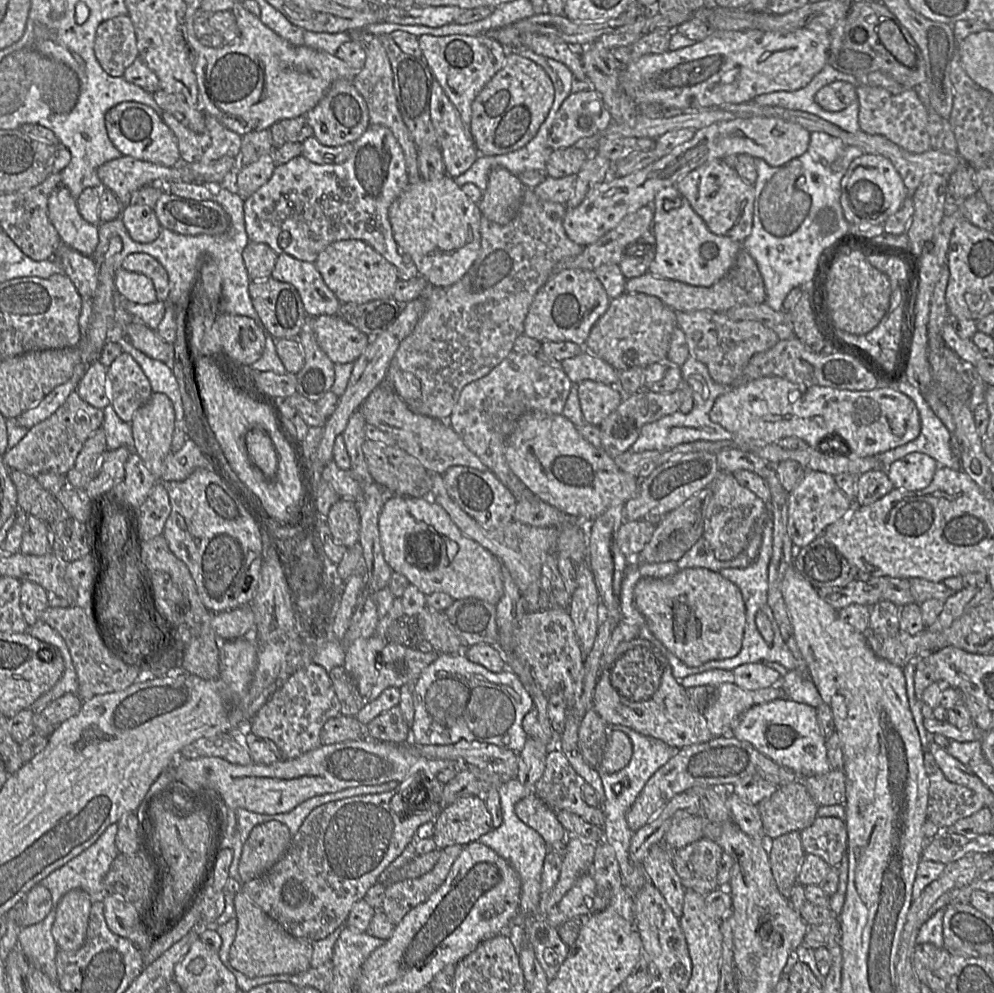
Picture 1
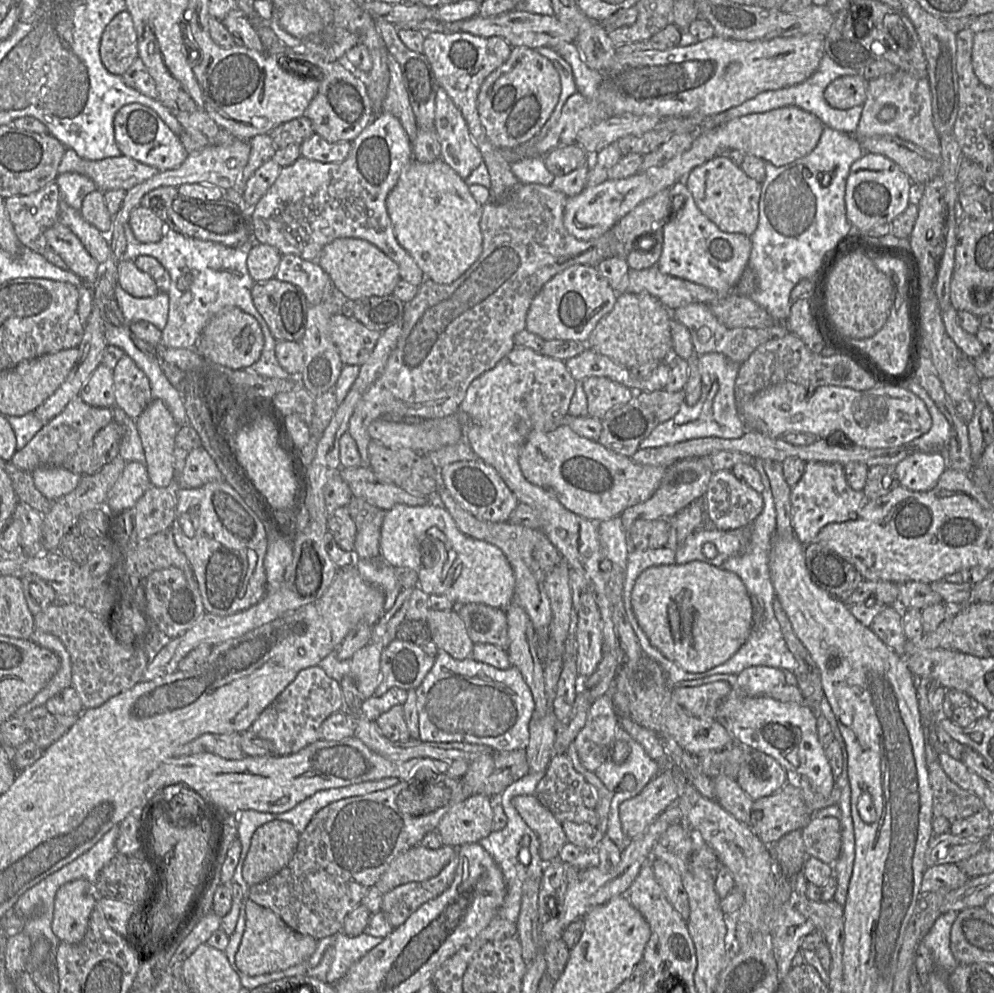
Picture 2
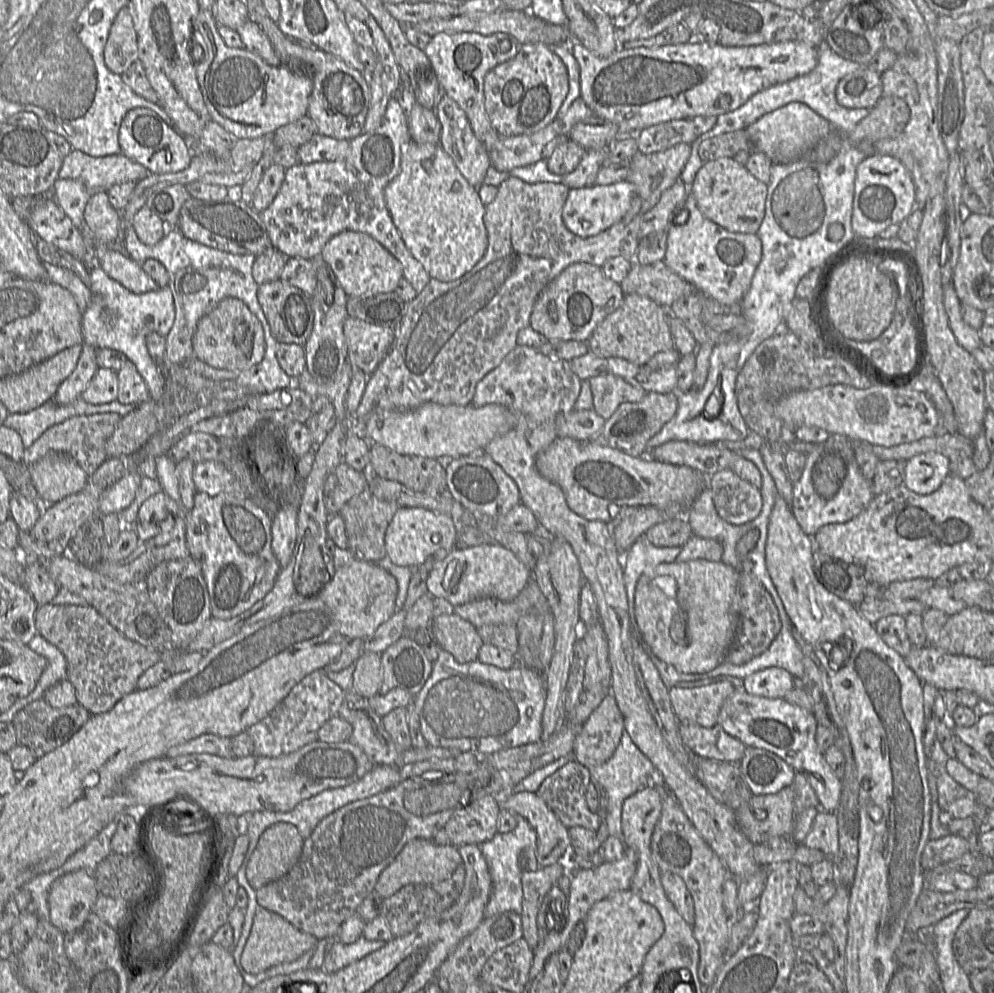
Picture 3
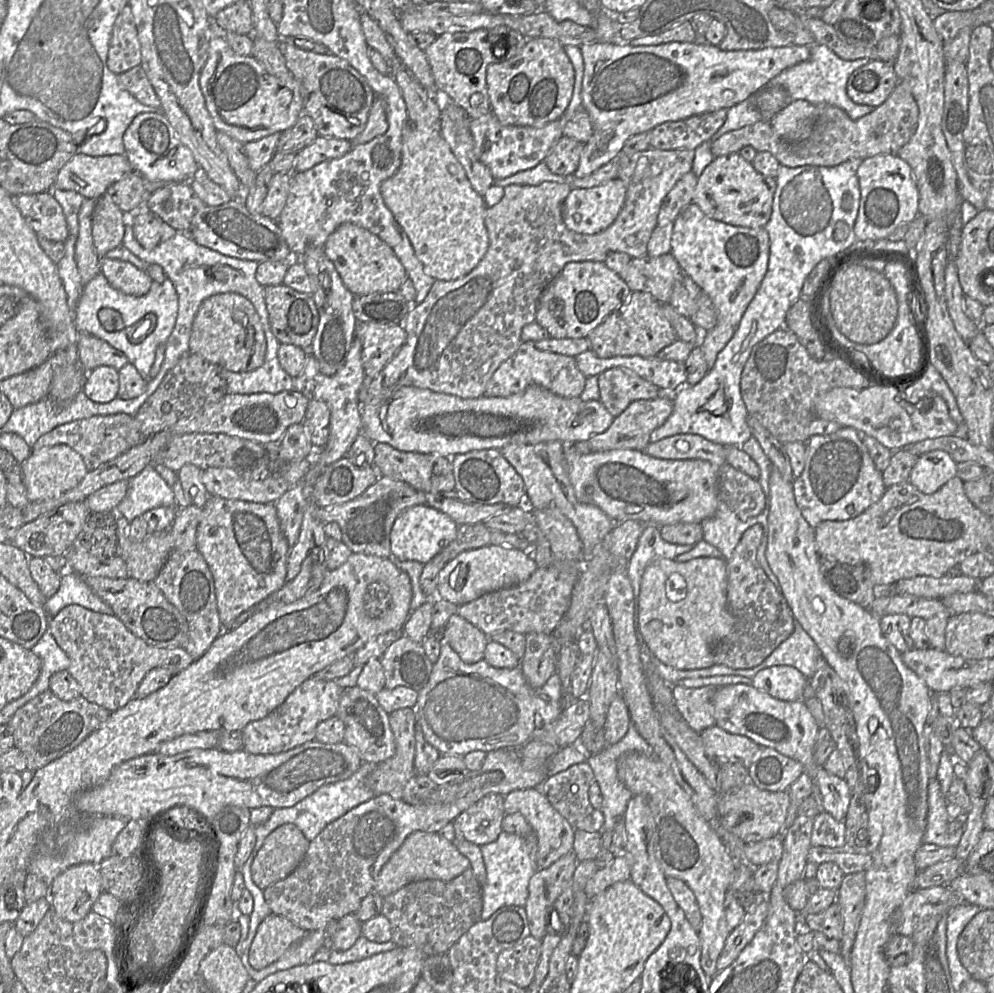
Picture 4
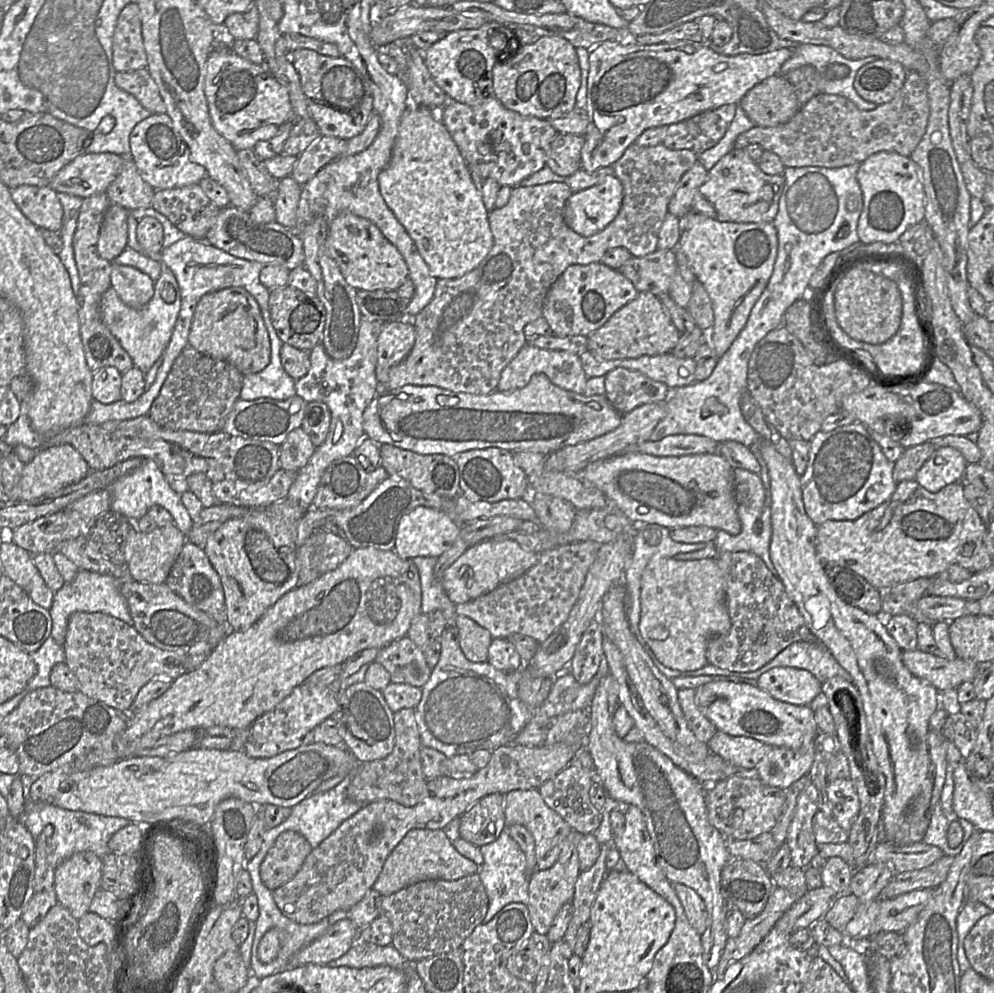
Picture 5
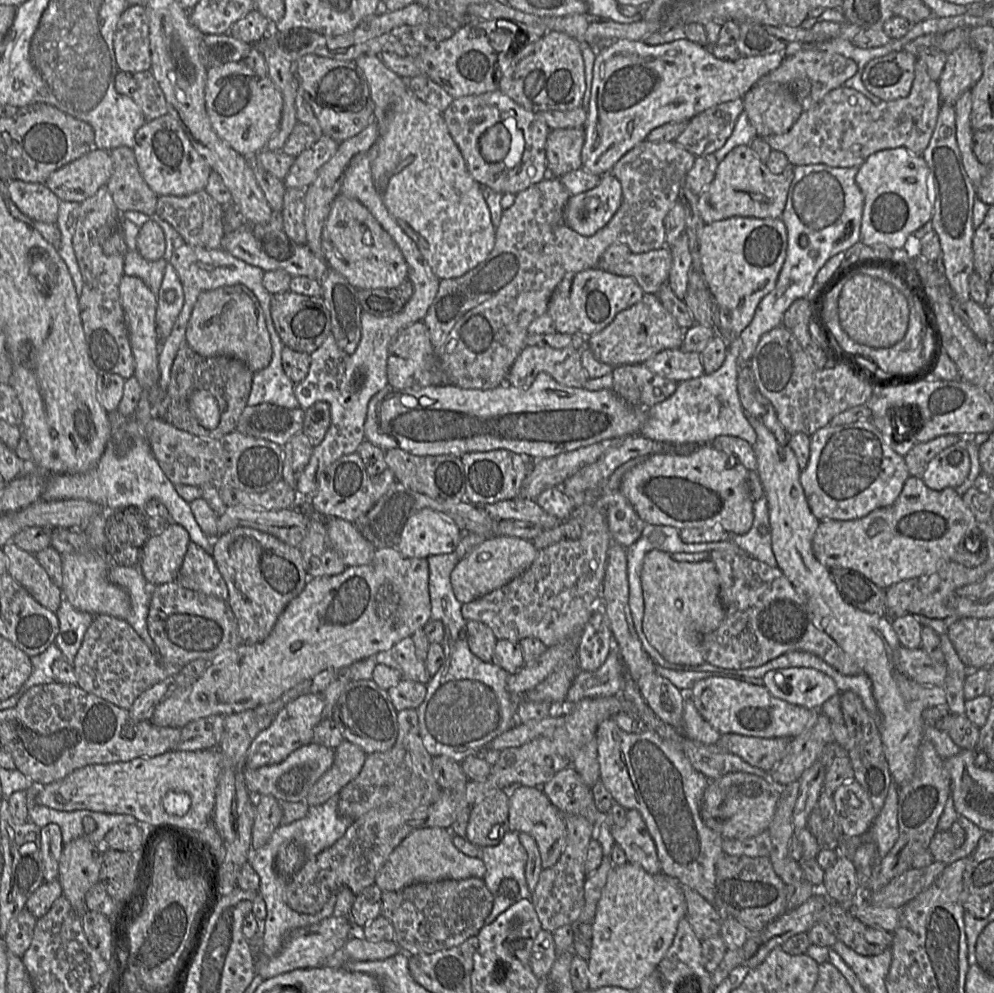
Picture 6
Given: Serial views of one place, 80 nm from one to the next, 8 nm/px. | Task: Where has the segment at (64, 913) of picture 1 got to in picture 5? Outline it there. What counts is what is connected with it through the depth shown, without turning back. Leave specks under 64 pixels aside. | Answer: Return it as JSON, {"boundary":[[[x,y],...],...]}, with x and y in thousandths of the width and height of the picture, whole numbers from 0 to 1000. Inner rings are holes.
{"boundary":[[[91,857],[77,858],[60,868],[54,880],[57,908],[79,926],[101,894],[103,864]]]}

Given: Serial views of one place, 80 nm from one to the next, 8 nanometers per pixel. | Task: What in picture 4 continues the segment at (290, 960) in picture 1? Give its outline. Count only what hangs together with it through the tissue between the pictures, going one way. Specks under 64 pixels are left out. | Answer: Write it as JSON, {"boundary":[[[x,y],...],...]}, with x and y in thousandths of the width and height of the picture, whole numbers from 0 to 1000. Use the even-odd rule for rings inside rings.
{"boundary":[[[271,920],[261,931],[253,950],[249,968],[258,977],[266,976],[279,968],[290,955],[302,948],[309,939],[290,925]]]}

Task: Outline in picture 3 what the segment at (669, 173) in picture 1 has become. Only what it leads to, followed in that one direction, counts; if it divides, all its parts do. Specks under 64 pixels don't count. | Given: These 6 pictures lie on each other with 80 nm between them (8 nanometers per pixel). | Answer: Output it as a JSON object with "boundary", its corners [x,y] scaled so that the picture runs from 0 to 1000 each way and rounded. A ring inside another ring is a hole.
{"boundary":[[[796,103],[768,116],[749,129],[758,151],[773,157],[778,165],[795,165],[809,158],[839,131],[836,125],[807,103]],[[632,181],[615,185],[593,185],[573,190],[565,211],[568,228],[585,239],[598,238],[623,223],[633,211],[638,199],[638,187]]]}

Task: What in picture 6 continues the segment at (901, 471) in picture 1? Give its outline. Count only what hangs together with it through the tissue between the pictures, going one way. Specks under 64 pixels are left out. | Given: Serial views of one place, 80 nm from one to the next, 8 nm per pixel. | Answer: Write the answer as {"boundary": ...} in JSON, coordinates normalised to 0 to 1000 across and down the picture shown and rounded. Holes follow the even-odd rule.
{"boundary":[[[969,442],[953,450],[935,465],[926,480],[934,491],[946,494],[953,490],[963,491],[971,485],[977,472],[973,445]]]}

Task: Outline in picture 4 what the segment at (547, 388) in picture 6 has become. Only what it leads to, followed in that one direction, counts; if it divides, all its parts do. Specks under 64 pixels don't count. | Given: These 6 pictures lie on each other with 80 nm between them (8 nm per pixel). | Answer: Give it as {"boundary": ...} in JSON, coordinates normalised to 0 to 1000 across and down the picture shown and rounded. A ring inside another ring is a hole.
{"boundary":[[[539,387],[511,400],[484,399],[478,402],[466,402],[457,398],[409,389],[402,391],[390,401],[364,408],[364,437],[375,446],[387,446],[404,455],[455,461],[480,453],[504,453],[516,447],[537,448],[544,445],[562,444],[570,449],[607,436],[615,429],[618,421],[603,403],[586,404],[582,400],[567,401]]]}

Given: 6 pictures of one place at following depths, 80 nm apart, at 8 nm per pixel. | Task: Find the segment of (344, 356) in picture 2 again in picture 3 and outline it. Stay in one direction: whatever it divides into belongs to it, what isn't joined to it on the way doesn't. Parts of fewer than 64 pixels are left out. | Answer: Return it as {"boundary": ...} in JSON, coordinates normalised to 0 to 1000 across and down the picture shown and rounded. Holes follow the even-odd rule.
{"boundary":[[[352,318],[346,324],[345,335],[349,364],[370,380],[386,363],[397,341],[396,330],[372,326]]]}

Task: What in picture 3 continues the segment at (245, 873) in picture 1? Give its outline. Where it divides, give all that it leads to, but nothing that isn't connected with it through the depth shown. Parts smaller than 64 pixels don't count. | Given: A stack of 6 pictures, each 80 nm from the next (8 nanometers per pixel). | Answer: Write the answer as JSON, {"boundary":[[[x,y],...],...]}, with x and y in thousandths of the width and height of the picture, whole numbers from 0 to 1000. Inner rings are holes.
{"boundary":[[[279,828],[268,834],[247,873],[252,892],[259,896],[291,878],[304,859],[306,846],[291,828]]]}

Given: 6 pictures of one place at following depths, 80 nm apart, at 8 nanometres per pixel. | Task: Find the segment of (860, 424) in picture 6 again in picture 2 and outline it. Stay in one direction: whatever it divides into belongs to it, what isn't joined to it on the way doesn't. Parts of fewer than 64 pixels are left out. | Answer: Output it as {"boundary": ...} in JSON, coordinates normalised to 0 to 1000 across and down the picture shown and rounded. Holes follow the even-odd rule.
{"boundary":[[[822,464],[811,465],[807,480],[796,492],[795,502],[799,539],[809,549],[818,546],[830,529],[860,522],[872,505],[868,493],[854,489],[848,468]]]}

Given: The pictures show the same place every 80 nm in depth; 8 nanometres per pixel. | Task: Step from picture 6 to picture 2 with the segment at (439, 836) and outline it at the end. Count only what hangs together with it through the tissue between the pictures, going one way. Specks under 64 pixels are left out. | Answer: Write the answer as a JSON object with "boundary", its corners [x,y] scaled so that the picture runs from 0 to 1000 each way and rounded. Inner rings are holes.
{"boundary":[[[421,850],[401,861],[381,883],[377,892],[384,900],[388,900],[399,892],[431,886],[441,881],[459,860],[460,854],[454,852],[431,855]]]}

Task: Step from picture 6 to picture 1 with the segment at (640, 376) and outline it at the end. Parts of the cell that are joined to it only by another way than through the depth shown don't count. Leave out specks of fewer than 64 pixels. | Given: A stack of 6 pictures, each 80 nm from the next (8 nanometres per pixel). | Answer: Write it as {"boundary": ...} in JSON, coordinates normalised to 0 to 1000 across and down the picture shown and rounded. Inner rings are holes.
{"boundary":[[[589,383],[580,387],[584,411],[591,427],[604,429],[606,424],[627,404],[628,398],[620,389]]]}

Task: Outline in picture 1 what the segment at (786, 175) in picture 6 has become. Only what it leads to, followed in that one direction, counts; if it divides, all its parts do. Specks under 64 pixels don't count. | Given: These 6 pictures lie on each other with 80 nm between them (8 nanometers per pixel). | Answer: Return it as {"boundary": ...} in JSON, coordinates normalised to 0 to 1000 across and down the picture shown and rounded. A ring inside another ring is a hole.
{"boundary":[[[716,160],[697,170],[681,182],[679,188],[690,199],[712,231],[723,238],[747,244],[758,228],[759,186],[749,184],[738,169],[726,160]]]}

